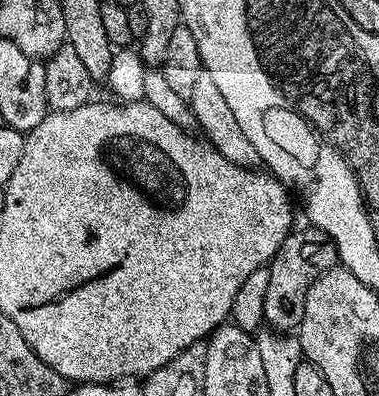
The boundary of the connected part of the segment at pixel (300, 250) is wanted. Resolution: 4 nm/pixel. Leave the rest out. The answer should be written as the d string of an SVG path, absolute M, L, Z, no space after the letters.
M307 226L307 231L295 230L280 245L268 266L268 294L264 297L264 323L275 333L294 333L302 326L304 301L308 289L326 271L331 271L338 263L338 250L332 239L317 227Z

